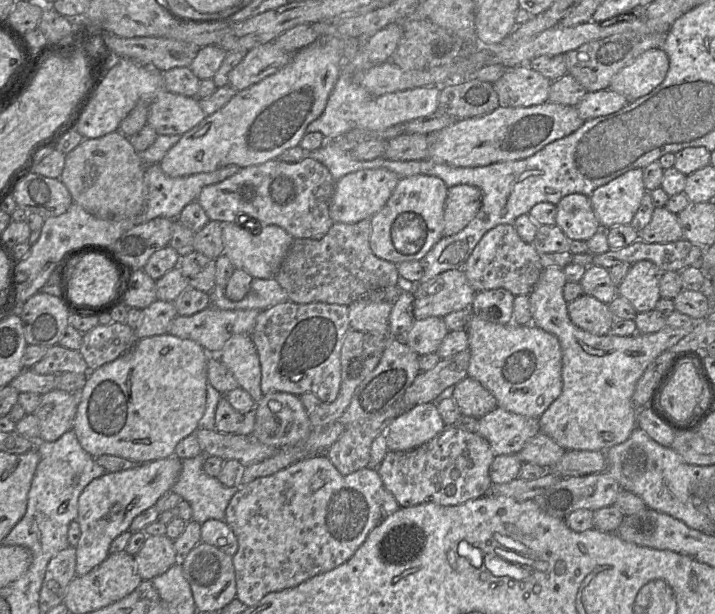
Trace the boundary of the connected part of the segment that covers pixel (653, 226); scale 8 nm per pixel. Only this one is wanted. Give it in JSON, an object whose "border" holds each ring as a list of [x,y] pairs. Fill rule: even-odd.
{"border":[[[665,207],[655,208],[651,221],[639,231],[639,239],[646,243],[670,243],[683,238],[678,215]]]}

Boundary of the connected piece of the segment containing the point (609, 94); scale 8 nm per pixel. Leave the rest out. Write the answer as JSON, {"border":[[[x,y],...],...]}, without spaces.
{"border":[[[610,89],[588,92],[575,106],[579,116],[584,120],[591,120],[619,111],[629,103],[623,95]]]}

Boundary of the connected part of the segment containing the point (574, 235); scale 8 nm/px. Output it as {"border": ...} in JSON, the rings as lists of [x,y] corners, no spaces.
{"border":[[[569,194],[556,207],[556,225],[569,239],[588,241],[601,229],[587,195]]]}

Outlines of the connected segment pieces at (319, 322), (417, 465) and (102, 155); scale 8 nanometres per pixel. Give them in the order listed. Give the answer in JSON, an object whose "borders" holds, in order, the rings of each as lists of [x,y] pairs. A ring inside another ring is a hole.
{"borders":[[[[287,301],[260,311],[249,336],[259,356],[262,394],[312,393],[323,402],[333,402],[340,391],[341,347],[349,330],[346,305]]],[[[445,425],[441,432],[415,449],[388,451],[377,471],[385,489],[394,496],[400,507],[424,503],[456,506],[488,492],[493,485],[489,469],[495,457],[488,441],[476,432]]],[[[120,131],[98,138],[84,138],[66,154],[59,179],[68,189],[73,202],[98,218],[123,220],[138,217],[145,210],[145,165],[129,138]]]]}

